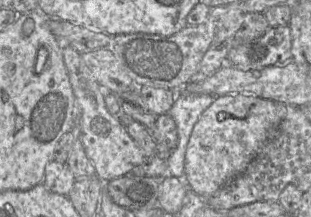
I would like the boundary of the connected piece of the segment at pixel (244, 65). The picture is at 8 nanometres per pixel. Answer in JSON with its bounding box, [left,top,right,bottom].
[226,25,292,70]

